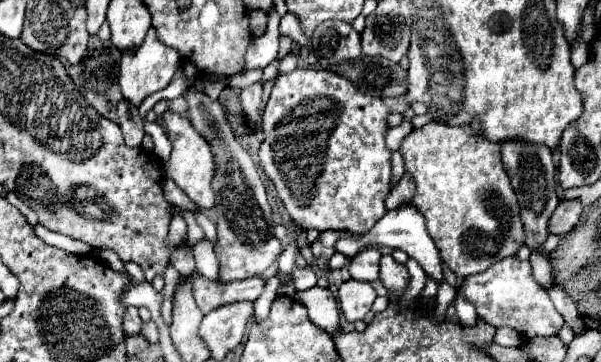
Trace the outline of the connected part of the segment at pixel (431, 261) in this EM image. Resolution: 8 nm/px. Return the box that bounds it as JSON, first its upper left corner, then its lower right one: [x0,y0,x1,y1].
[335,204,445,284]

